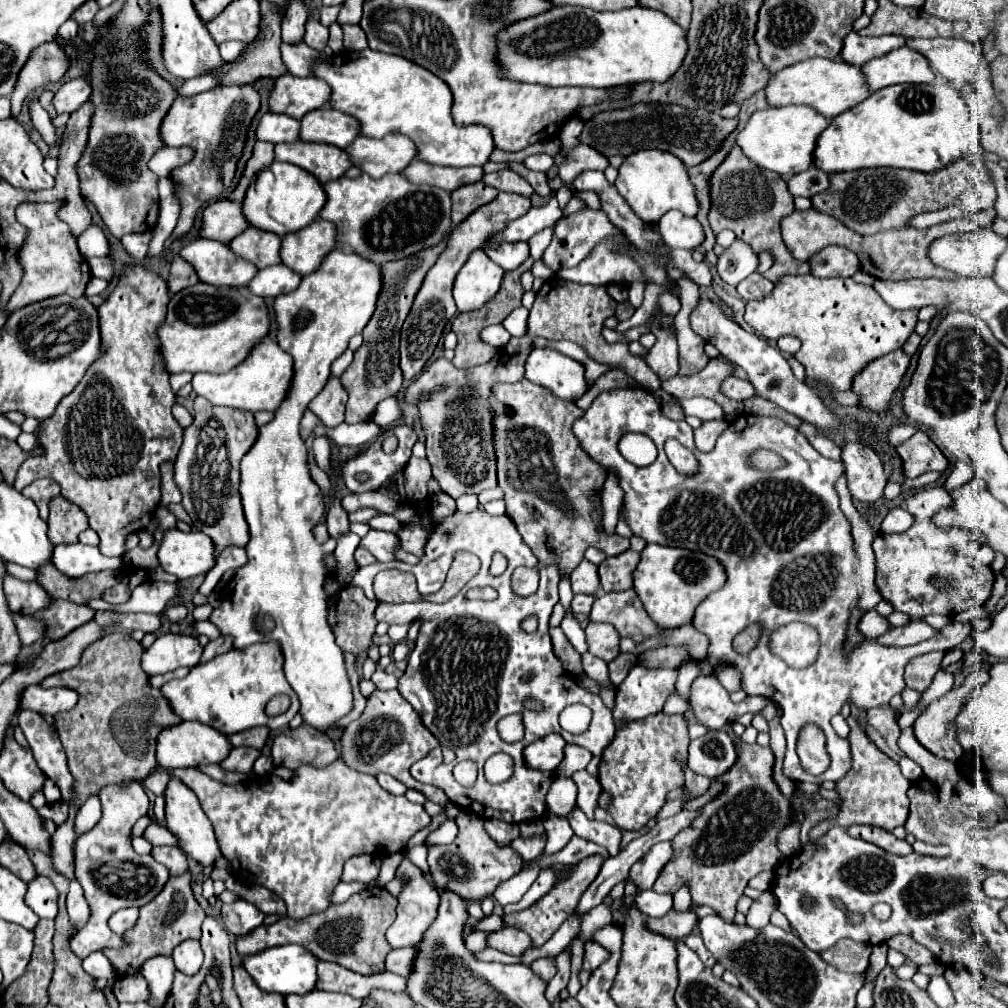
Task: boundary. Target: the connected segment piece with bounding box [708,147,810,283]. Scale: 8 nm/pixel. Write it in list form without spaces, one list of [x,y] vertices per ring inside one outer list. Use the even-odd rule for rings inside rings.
[[[734,147],[726,161],[712,175],[712,207],[710,209],[710,225],[714,233],[722,229],[732,229],[736,237],[746,241],[752,249],[762,251],[768,249],[774,255],[774,265],[763,276],[772,283],[778,283],[784,275],[804,275],[810,273],[808,263],[802,263],[790,255],[780,235],[780,221],[794,211],[792,195],[786,187],[786,181],[768,169],[752,163],[740,147]]]

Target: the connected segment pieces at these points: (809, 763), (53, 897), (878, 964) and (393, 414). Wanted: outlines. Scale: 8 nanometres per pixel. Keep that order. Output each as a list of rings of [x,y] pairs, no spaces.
[[[807,724],[800,731],[798,741],[798,757],[802,767],[810,773],[820,775],[828,767],[828,753],[826,753],[826,738],[823,731],[815,724]]]
[[[36,877],[28,885],[24,901],[42,919],[54,919],[58,915],[58,891],[48,877]]]
[[[880,943],[880,945],[872,947],[870,963],[868,963],[868,969],[866,969],[868,975],[878,975],[886,967],[886,951],[888,951],[886,943]]]
[[[394,395],[394,397],[388,397],[388,399],[384,399],[380,405],[378,405],[378,409],[376,409],[376,413],[372,415],[372,419],[370,421],[374,421],[374,423],[378,423],[380,427],[390,427],[390,425],[394,425],[398,419],[402,419],[402,409],[400,409],[400,405],[398,405],[398,397]]]

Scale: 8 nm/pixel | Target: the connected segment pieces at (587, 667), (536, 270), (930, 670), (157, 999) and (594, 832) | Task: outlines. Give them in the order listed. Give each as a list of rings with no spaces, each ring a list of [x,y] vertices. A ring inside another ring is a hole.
[[[582,653],[582,667],[588,679],[596,681],[596,685],[600,687],[600,697],[602,701],[612,709],[612,681],[608,677],[608,665],[606,661],[602,661],[600,657],[592,655],[592,653]]]
[[[542,258],[535,261],[535,263],[532,266],[531,272],[534,277],[540,277],[545,281],[555,276],[555,273],[551,269],[548,269],[546,265],[544,265]]]
[[[932,651],[928,655],[920,655],[920,657],[914,657],[912,661],[908,661],[906,673],[904,673],[906,687],[916,689],[918,693],[924,693],[940,669],[942,657],[944,657],[944,653]]]
[[[152,957],[140,967],[140,973],[146,977],[150,991],[152,991],[152,997],[148,1001],[150,1005],[154,1005],[154,1007],[164,1005],[168,991],[172,989],[174,971],[176,971],[176,967],[174,967],[172,957]]]
[[[574,809],[568,815],[568,821],[570,821],[574,835],[584,837],[584,839],[594,841],[596,845],[604,847],[610,853],[610,857],[616,857],[616,853],[620,853],[622,831],[616,825],[596,821],[596,819],[588,819],[580,809]]]

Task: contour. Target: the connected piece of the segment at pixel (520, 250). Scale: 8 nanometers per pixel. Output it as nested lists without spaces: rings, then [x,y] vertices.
[[[500,243],[500,245],[494,245],[484,249],[488,253],[488,257],[498,263],[504,271],[514,271],[518,269],[528,257],[530,257],[530,247],[528,243]]]

